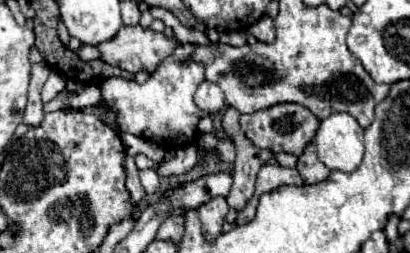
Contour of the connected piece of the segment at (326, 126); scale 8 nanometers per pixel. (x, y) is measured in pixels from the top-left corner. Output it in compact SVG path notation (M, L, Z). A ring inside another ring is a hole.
M333 113L321 121L317 135L319 159L337 171L355 171L363 159L363 129L349 113Z

